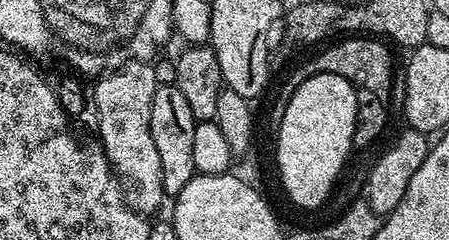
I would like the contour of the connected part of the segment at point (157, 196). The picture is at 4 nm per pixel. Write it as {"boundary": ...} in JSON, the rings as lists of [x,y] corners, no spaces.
{"boundary":[[[133,62],[101,75],[90,95],[91,103],[96,103],[96,124],[100,127],[102,151],[120,182],[124,201],[141,214],[158,211],[160,203],[166,200],[162,162],[158,158],[158,146],[154,146],[154,134],[150,134],[150,106],[154,102],[158,79],[148,64],[151,63]]]}

